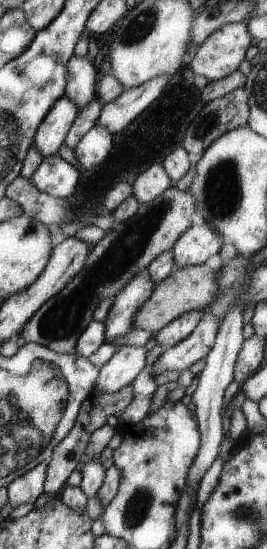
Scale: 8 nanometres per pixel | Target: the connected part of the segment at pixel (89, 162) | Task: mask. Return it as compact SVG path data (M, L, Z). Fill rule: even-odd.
M94 125L84 133L84 136L73 146L72 150L82 170L96 166L107 157L112 146L111 138L111 132L99 125Z

